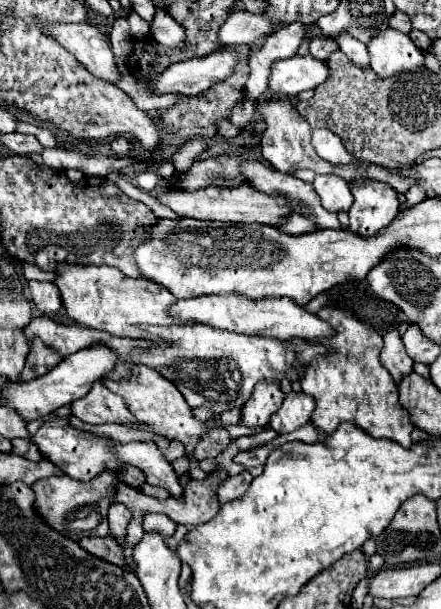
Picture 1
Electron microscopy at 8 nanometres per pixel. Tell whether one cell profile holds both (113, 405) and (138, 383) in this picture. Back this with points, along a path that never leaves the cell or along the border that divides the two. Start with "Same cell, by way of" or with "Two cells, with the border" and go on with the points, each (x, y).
Two cells, with the border (102, 379), (105, 386), (112, 393), (124, 398), (128, 409), (132, 412), (133, 418), (141, 426)

